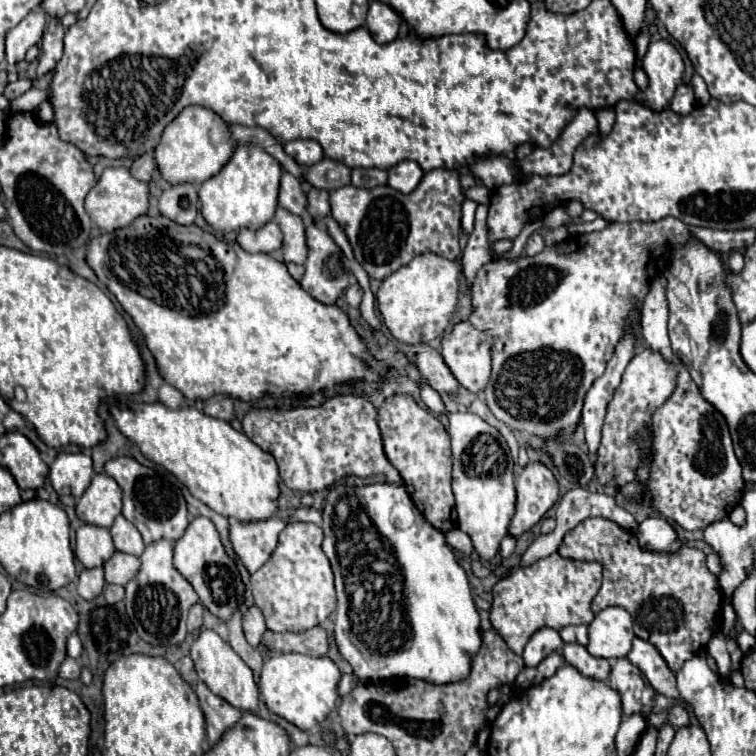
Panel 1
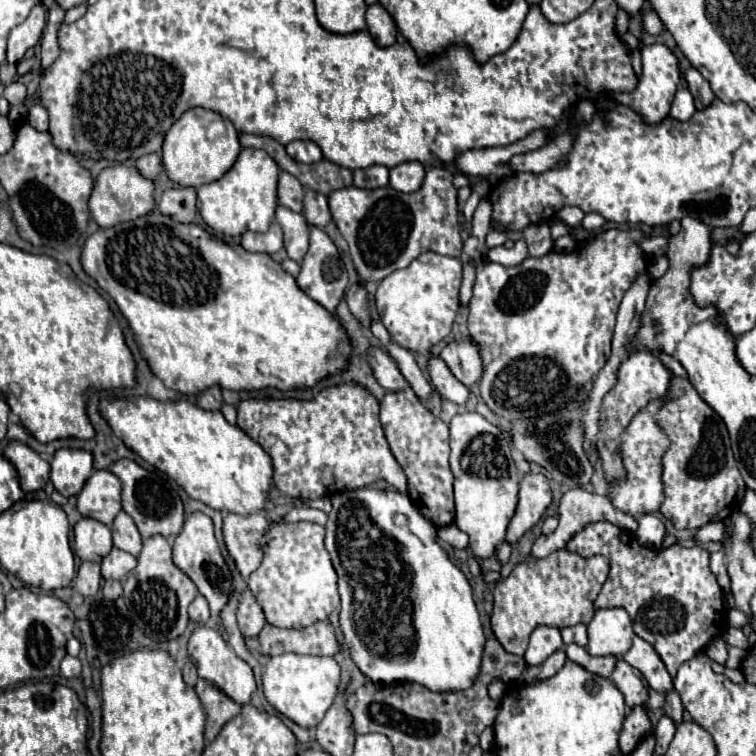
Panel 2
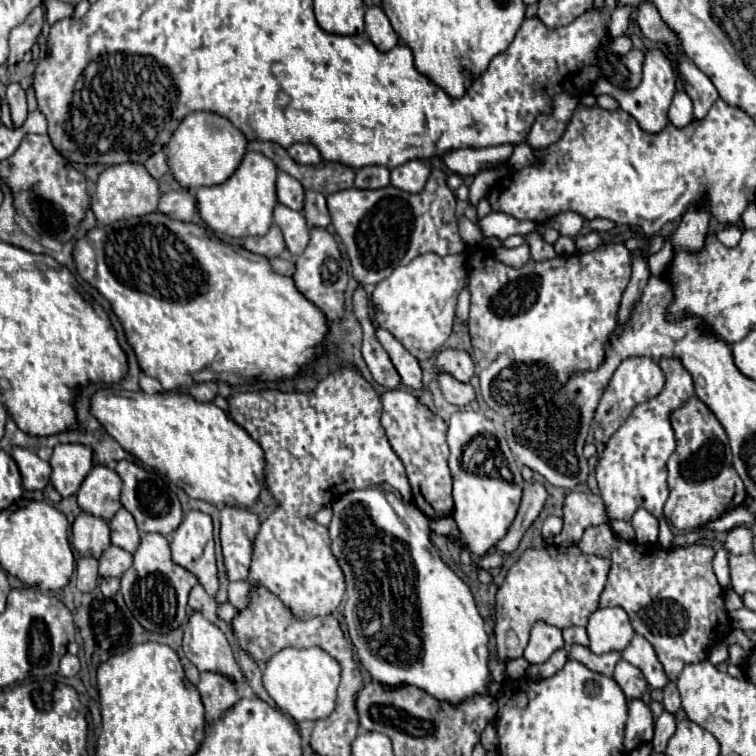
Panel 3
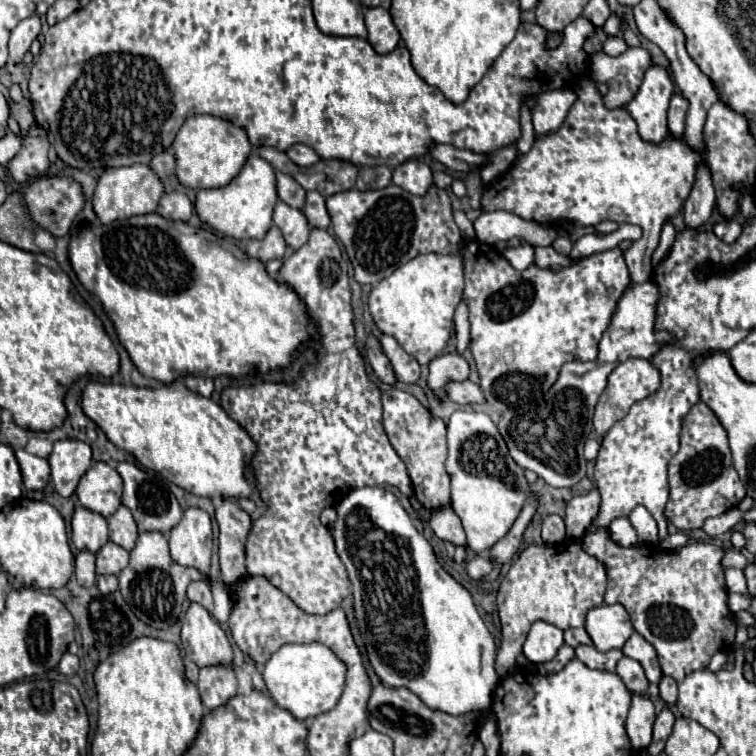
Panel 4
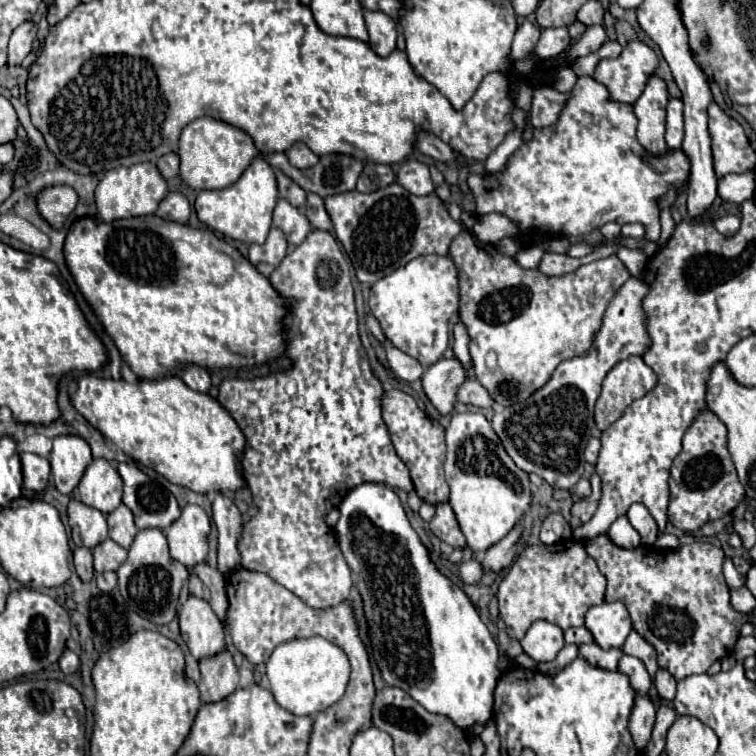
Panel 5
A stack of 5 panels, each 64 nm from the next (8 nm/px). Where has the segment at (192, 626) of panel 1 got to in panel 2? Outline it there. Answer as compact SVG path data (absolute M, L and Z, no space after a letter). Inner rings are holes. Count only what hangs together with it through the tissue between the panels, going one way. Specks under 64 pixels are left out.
M200 592L188 606L188 614L190 614L190 620L194 620L194 622L206 622L210 618L210 608L206 604L206 598Z

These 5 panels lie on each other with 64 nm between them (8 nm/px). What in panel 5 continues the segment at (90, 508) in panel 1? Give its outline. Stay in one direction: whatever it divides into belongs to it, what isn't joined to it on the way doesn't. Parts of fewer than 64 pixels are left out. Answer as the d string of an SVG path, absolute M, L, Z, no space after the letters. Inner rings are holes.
M96 458L86 468L78 484L78 494L84 504L110 514L122 502L122 478L108 460Z

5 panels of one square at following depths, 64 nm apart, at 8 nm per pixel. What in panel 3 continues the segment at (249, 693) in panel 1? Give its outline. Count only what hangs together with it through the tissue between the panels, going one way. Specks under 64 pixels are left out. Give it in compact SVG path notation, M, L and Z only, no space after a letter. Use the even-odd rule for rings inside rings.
M194 610L188 618L184 638L182 638L186 658L200 670L222 672L234 682L242 680L242 670L234 660L234 652L224 636L224 632Z

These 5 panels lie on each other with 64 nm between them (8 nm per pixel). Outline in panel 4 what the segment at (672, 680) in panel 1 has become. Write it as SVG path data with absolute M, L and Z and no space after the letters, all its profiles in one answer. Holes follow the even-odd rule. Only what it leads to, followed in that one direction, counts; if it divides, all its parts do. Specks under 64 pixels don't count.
M632 634L628 638L628 642L622 646L622 652L624 656L630 656L634 660L638 660L642 664L642 668L646 670L646 676L650 682L658 684L660 676L662 676L662 670L660 670L660 664L658 664L658 656L654 652L654 646L650 642L646 642L640 634Z

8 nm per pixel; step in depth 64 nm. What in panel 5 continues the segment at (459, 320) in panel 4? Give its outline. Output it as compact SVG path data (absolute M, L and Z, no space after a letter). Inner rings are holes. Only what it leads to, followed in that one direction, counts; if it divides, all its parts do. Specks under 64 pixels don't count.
M458 322L454 326L454 358L466 368L466 374L470 370L470 354L468 354L468 334L462 326L462 322Z

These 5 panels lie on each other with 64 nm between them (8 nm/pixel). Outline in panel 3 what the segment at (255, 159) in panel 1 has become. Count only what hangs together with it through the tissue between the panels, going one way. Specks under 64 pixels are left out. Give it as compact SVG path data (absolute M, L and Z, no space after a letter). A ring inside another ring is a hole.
M246 152L238 170L218 186L198 188L196 202L200 218L214 230L232 238L264 236L272 226L272 212L278 204L276 200L276 166L264 154Z

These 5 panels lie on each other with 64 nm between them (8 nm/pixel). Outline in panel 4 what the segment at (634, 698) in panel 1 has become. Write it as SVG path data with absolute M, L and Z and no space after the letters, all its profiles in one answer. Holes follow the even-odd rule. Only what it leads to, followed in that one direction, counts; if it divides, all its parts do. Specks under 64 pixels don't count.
M622 656L622 660L616 666L616 674L624 680L624 684L630 692L644 694L648 690L648 678L644 674L644 668L636 660Z

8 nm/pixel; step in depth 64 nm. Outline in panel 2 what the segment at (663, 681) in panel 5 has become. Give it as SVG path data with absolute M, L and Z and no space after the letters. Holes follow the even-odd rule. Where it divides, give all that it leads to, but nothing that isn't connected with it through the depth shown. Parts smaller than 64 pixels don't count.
M676 690L666 692L666 704L664 704L664 710L666 710L666 714L668 714L676 724L680 724L680 722L682 722L684 706L682 706L680 696L678 696L678 692L676 692Z

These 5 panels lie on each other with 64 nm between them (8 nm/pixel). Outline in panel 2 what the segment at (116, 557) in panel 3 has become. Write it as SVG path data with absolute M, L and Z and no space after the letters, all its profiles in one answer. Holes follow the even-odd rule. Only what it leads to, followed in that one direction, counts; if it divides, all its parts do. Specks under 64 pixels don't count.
M112 548L100 566L102 566L102 578L122 582L136 568L136 558L128 552Z

